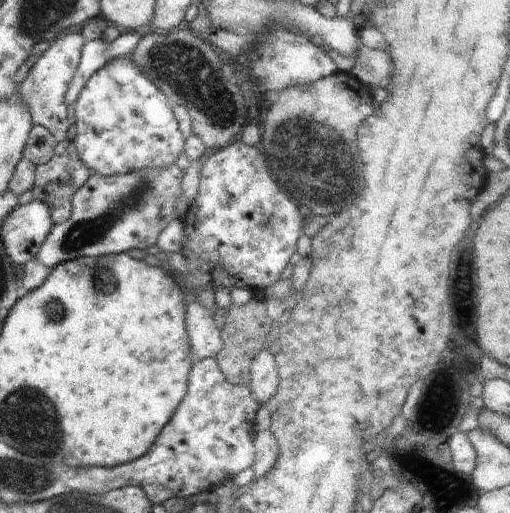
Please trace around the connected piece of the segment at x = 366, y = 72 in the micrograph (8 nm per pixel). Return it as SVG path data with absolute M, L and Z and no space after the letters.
M360 44L358 56L350 71L361 84L376 86L376 88L388 88L390 76L392 76L392 64L387 52L382 50L370 50Z

